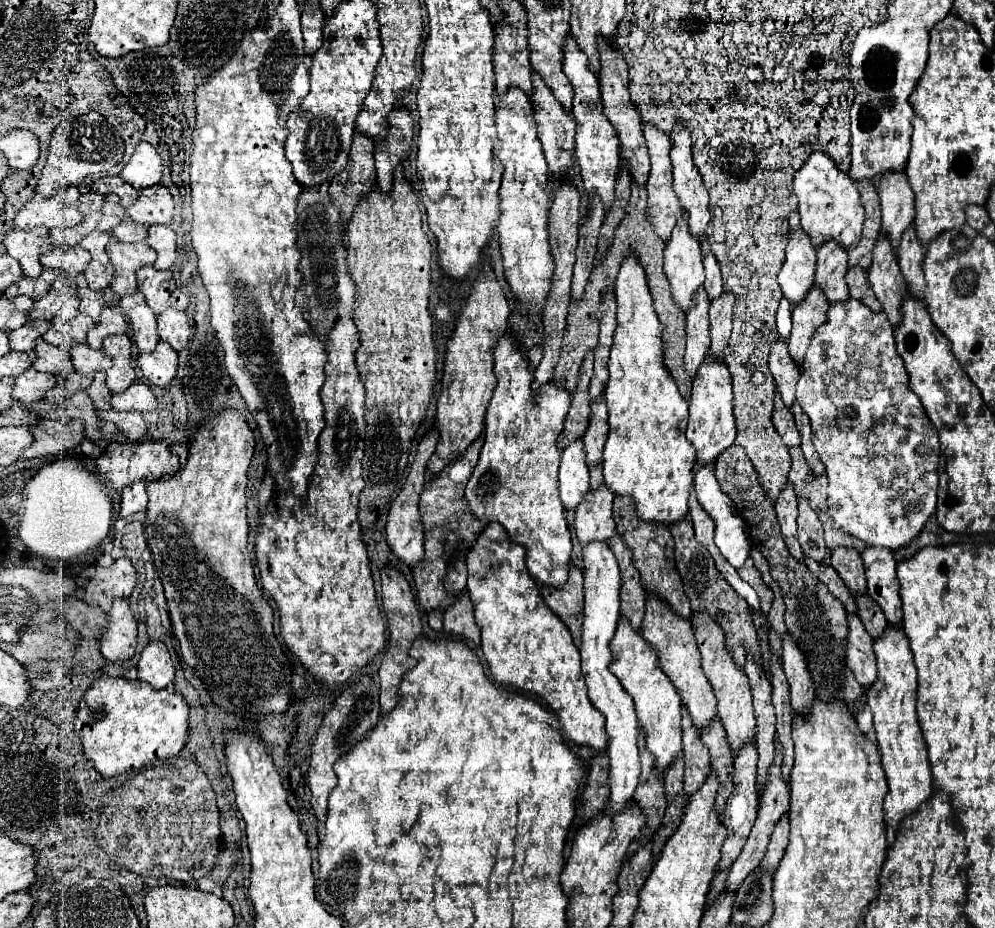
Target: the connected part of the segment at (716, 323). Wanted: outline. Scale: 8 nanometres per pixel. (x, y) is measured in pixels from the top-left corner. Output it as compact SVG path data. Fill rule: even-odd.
M722 294L718 300L714 300L714 304L710 304L710 336L712 336L710 354L716 356L718 360L724 356L724 350L730 340L732 306L734 306L734 296L730 294Z

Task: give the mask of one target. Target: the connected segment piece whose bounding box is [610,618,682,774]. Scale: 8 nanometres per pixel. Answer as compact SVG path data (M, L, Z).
M620 618L620 624L616 628L616 636L610 642L612 650L612 674L620 680L622 688L632 696L638 724L646 734L646 748L656 758L656 772L666 772L670 764L678 760L678 754L682 752L682 728L680 728L680 696L676 688L672 686L670 678L658 668L658 660L654 656L654 650L646 644L646 640L640 636L640 632L634 632L626 620Z

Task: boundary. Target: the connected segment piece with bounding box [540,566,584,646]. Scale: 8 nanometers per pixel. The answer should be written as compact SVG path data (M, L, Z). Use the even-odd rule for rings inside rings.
M572 566L568 582L556 590L556 588L542 588L542 598L550 606L550 610L568 626L572 632L574 644L582 644L582 618L584 618L584 584L582 584L582 572Z

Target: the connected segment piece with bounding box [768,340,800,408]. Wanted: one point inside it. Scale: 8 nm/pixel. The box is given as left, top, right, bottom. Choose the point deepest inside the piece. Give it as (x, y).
(785, 372)

